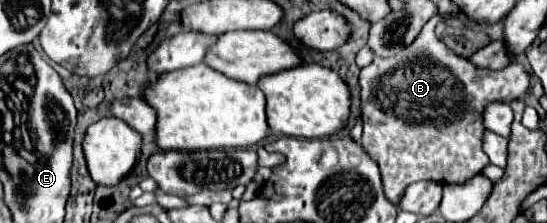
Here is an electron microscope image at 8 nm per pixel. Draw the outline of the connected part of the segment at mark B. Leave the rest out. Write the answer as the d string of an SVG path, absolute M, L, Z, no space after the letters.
M434 17L424 25L422 33L408 45L402 53L380 59L376 57L368 67L360 71L360 85L362 85L362 147L370 157L378 163L382 173L382 183L386 197L396 205L402 197L404 189L410 183L430 179L436 183L464 183L466 179L478 175L486 165L488 157L482 151L482 133L484 133L484 119L482 111L492 101L504 99L518 99L528 93L530 77L524 65L512 63L502 71L488 71L476 69L464 57L452 53L438 37L434 35L434 27L438 21Z

